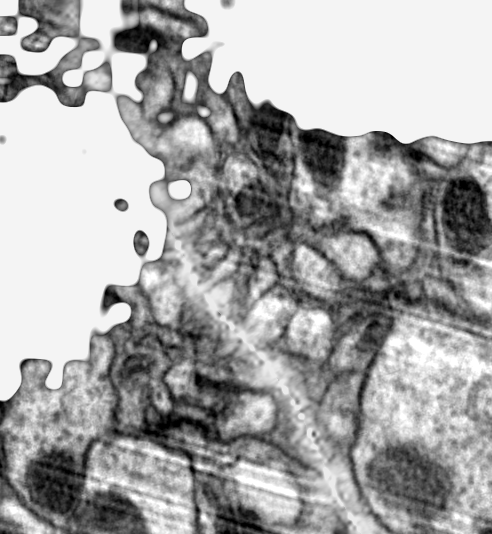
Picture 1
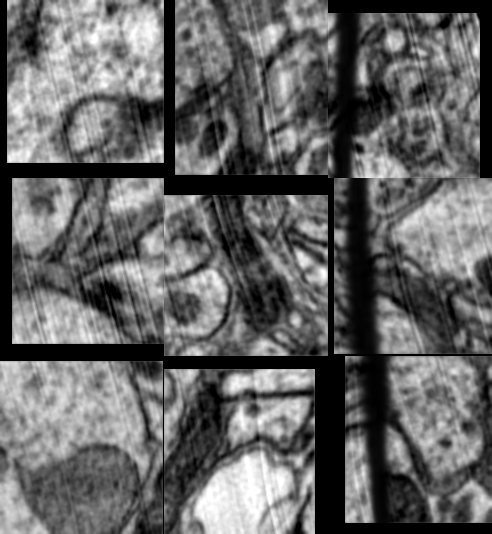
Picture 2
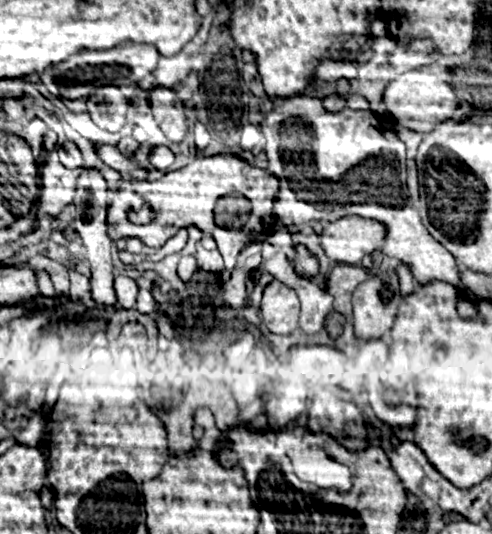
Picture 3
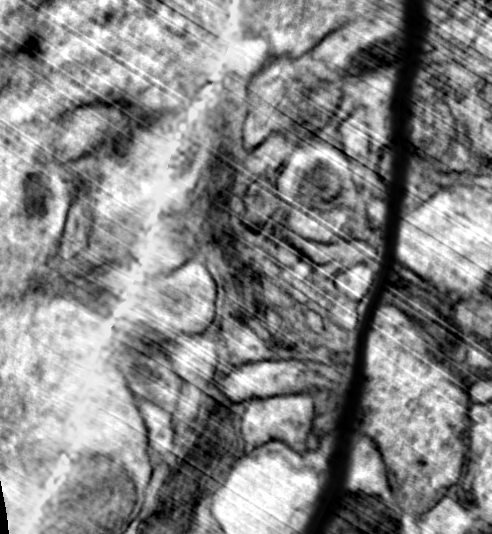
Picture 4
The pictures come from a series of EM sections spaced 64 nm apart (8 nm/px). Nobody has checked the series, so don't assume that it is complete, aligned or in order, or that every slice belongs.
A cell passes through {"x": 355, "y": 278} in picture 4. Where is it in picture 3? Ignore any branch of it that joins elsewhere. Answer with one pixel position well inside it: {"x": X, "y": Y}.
{"x": 128, "y": 291}

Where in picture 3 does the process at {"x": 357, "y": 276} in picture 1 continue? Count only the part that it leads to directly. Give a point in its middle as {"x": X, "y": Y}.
{"x": 348, "y": 240}

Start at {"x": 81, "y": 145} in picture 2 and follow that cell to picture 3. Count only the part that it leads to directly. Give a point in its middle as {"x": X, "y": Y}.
{"x": 419, "y": 102}

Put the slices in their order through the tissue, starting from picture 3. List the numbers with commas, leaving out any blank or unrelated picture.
3, 1, 4, 2

